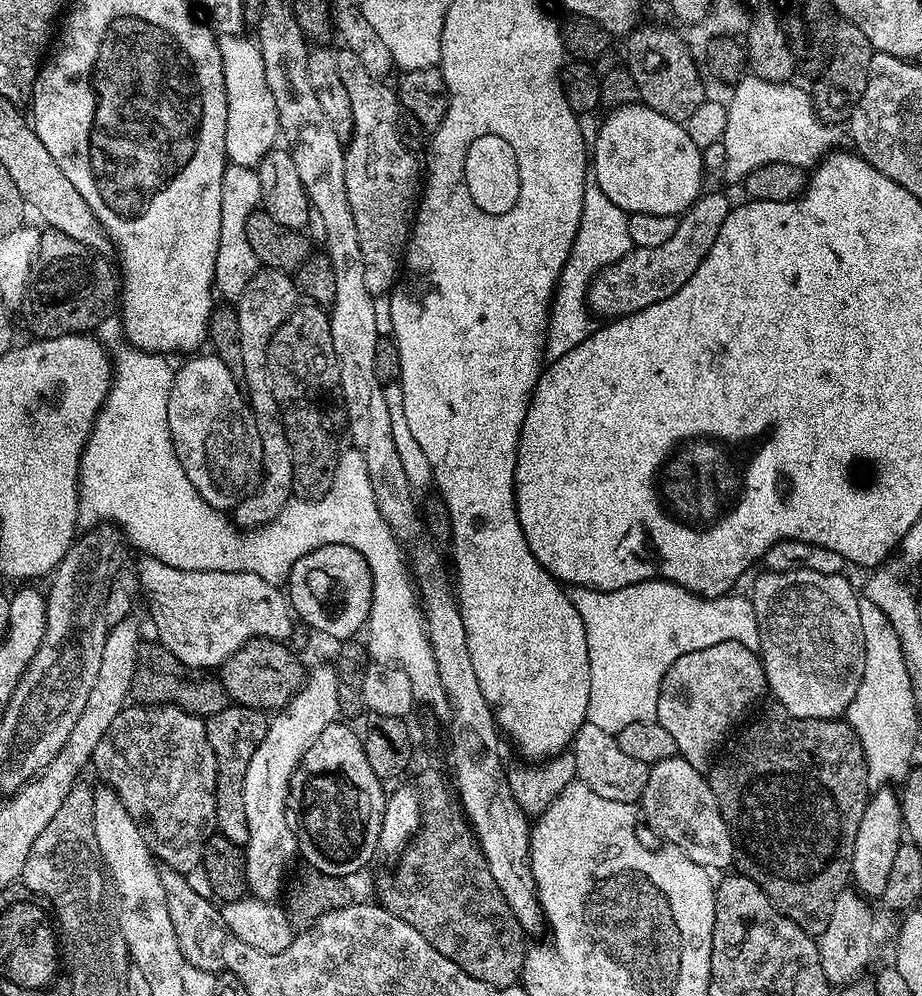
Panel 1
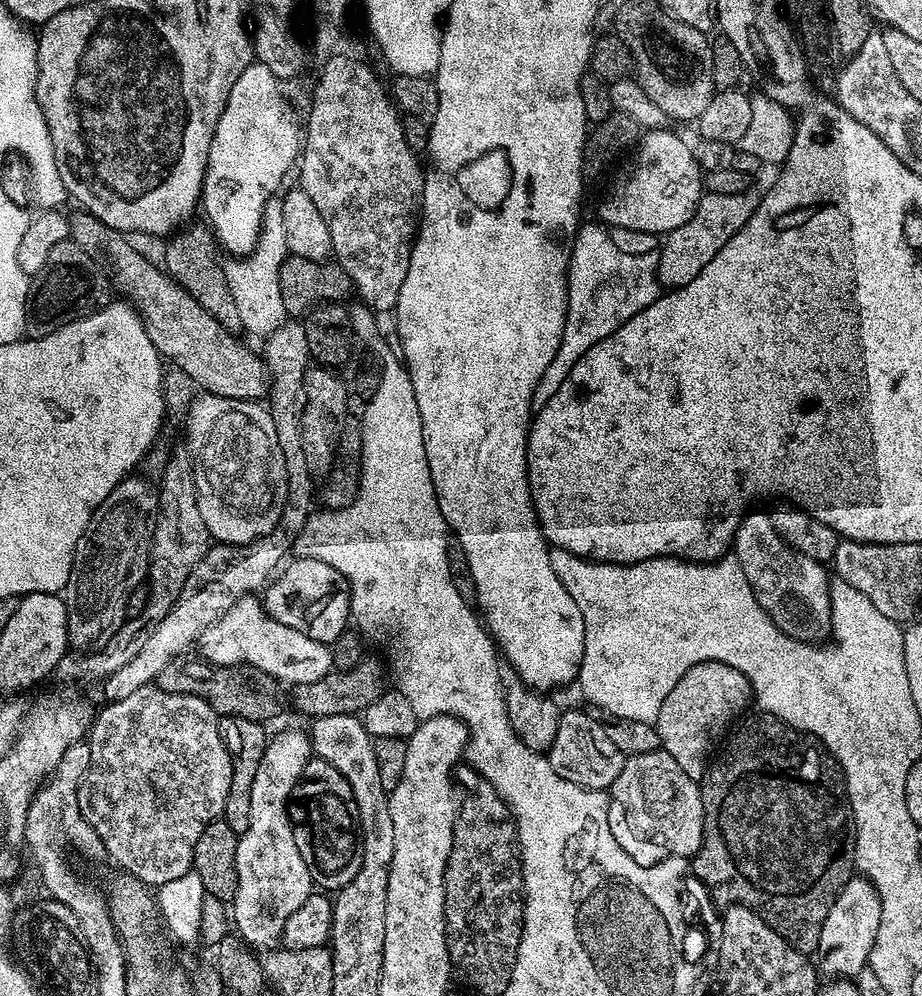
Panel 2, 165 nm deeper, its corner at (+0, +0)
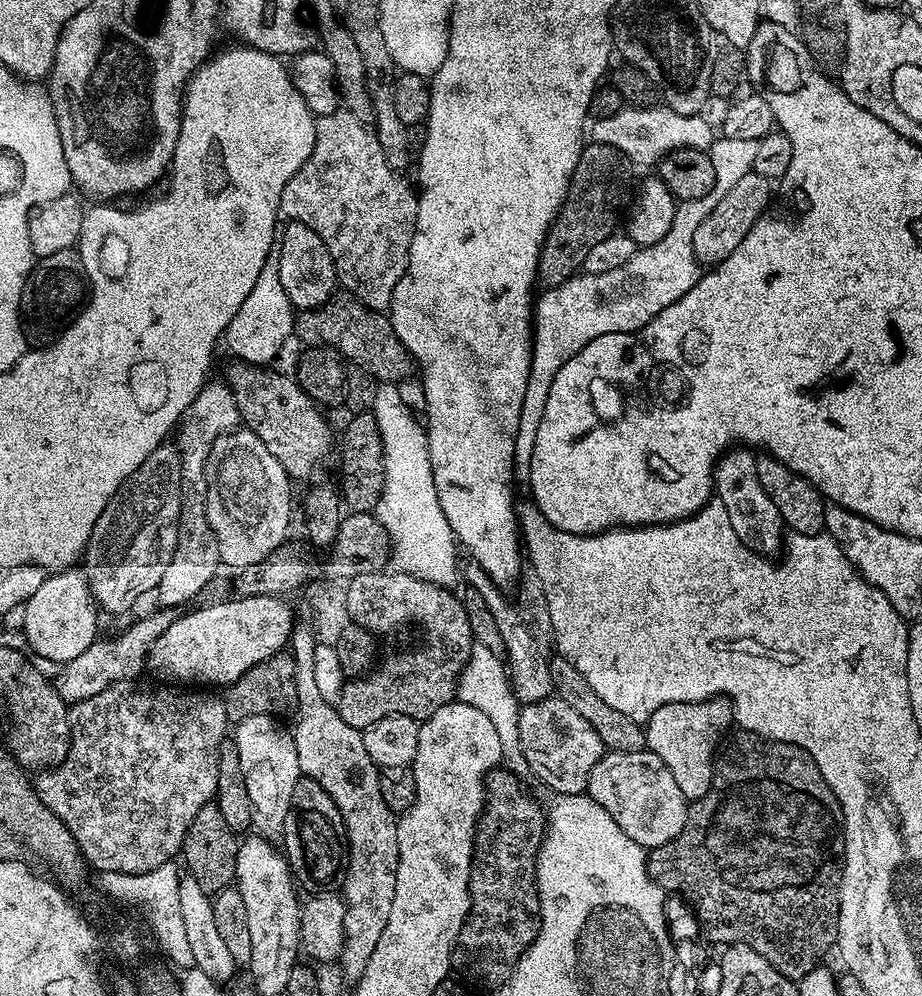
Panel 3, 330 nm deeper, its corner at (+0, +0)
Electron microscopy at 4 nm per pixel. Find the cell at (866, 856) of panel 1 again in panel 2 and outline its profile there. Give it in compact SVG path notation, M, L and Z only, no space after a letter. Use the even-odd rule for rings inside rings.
M853 875L851 880L838 894L836 901L830 906L826 914L826 922L822 922L822 934L815 950L818 959L818 972L824 978L854 978L867 965L872 956L874 938L878 938L878 922L882 918L882 906L876 893L876 888L863 876Z

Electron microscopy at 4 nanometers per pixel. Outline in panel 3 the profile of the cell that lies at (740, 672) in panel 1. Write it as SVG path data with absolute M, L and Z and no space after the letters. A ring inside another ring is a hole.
M727 699L670 702L666 706L658 706L658 710L648 716L643 725L644 742L647 751L658 754L658 758L666 762L666 770L670 770L670 774L674 774L674 782L678 782L678 790L682 790L682 794L691 802L702 798L702 794L710 790L714 757L725 739L724 731L733 724Z

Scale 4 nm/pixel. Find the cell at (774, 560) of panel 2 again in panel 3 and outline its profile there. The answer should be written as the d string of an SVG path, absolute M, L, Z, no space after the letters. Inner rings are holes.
M736 446L723 453L716 461L714 496L715 499L722 502L722 506L726 506L726 515L730 517L730 526L734 526L734 534L738 534L738 538L747 548L752 552L759 552L761 556L771 557L773 554L779 553L785 543L786 525L784 519L778 514L778 506L774 506L774 502L770 502L770 494L766 494L766 490L762 490L762 482L758 482L756 458L757 453L746 446Z

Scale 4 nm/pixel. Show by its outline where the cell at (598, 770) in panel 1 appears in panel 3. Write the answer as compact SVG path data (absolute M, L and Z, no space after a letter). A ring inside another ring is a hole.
M557 698L521 707L518 738L527 771L532 771L546 787L553 788L553 793L562 796L578 796L587 789L590 770L594 770L606 751L594 727L566 702Z

